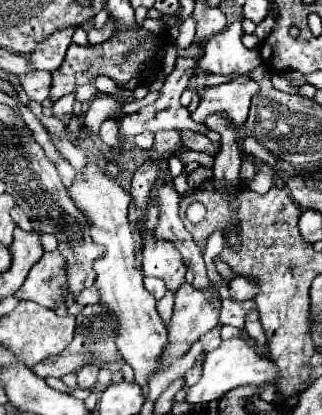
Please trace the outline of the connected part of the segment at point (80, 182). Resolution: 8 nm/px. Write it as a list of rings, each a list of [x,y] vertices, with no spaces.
[[[87,164],[81,174],[75,176],[67,192],[75,206],[85,214],[91,240],[105,248],[105,254],[93,262],[97,272],[95,286],[101,292],[101,302],[107,304],[109,310],[113,310],[119,318],[117,348],[123,360],[135,370],[135,382],[139,382],[143,392],[147,392],[147,378],[157,370],[157,356],[161,356],[161,348],[165,348],[165,324],[155,310],[155,298],[143,286],[143,272],[135,262],[137,250],[133,228],[127,218],[129,194],[97,164]]]

